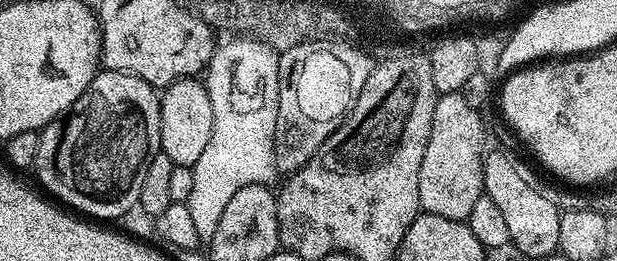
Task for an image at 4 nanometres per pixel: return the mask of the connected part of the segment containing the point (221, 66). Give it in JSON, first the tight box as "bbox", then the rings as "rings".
{"bbox":[186,37,279,225],"rings":[[[235,37],[232,43],[218,48],[206,68],[205,86],[209,93],[209,101],[213,105],[213,133],[209,137],[209,145],[197,157],[193,173],[193,193],[189,193],[186,203],[195,203],[199,207],[199,222],[211,219],[217,225],[221,222],[221,213],[225,213],[225,205],[233,198],[237,189],[245,189],[245,185],[261,183],[270,184],[271,178],[277,175],[275,169],[275,126],[277,125],[277,109],[279,108],[279,55],[277,51],[262,40],[252,37]]]}

